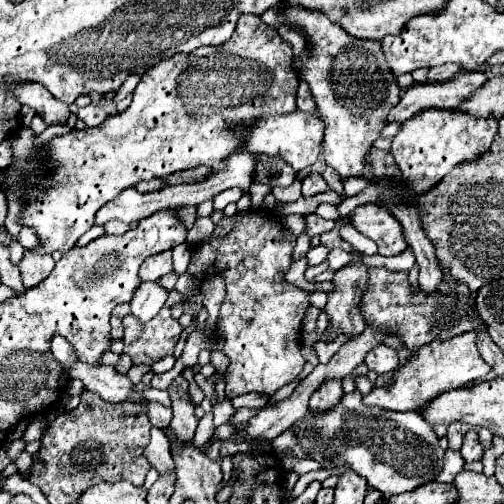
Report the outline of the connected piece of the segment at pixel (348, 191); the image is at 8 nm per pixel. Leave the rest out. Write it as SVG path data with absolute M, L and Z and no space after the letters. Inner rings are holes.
M350 177L341 180L344 186L342 196L352 197L358 194L360 191L370 186L370 181L359 177Z

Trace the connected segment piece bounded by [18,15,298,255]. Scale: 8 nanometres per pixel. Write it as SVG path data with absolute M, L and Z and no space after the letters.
M240 15L238 23L236 23L236 29L234 29L234 35L222 43L220 47L200 47L188 55L174 55L172 59L164 59L160 61L156 67L148 69L136 91L134 91L134 99L132 103L128 105L126 111L114 115L114 117L108 117L102 125L98 127L92 127L92 129L72 129L70 133L64 133L64 135L58 135L54 139L50 139L48 143L42 145L42 149L46 151L44 155L44 161L46 165L52 169L52 181L48 183L48 187L44 189L44 193L36 199L24 199L22 201L22 207L20 207L20 215L18 215L18 223L24 227L32 227L36 237L40 239L40 247L36 247L36 253L40 255L50 255L54 251L60 251L60 253L66 253L70 251L76 241L94 225L94 215L96 211L106 205L108 201L112 201L114 197L118 197L124 189L128 187L134 187L138 181L148 181L148 179L156 179L156 177L164 177L164 175L170 175L174 171L182 171L182 169L190 169L190 167L196 167L196 165L206 165L210 169L220 169L224 167L224 157L230 155L234 149L236 149L236 143L240 143L240 127L248 127L250 119L254 119L256 115L262 115L262 113L292 113L296 109L296 89L298 89L298 77L292 69L292 47L278 35L276 29L268 27L258 15Z

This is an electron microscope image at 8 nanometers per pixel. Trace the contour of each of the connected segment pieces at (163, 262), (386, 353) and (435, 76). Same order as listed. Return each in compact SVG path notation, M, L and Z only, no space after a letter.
M164 251L160 255L148 257L140 267L140 279L142 281L156 281L158 277L172 271L172 251Z
M380 345L380 347L374 347L372 351L368 351L368 355L364 357L364 363L368 365L370 371L374 371L378 375L394 371L400 365L396 351L386 345Z
M448 63L448 67L432 67L432 69L428 69L426 83L444 83L444 81L452 79L458 71L460 71L460 67L456 67L456 63Z

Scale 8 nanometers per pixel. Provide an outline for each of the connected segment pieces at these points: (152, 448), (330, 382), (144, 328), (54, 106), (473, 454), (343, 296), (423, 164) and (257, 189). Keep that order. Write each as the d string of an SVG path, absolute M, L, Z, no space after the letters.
M152 429L152 437L150 437L150 443L144 451L144 457L148 457L148 463L152 467L158 469L158 473L168 473L168 471L174 471L174 461L172 461L172 455L170 455L170 447L168 447L168 437L160 431L160 429Z
M340 377L326 379L326 381L312 393L312 399L310 399L310 409L312 409L312 413L326 411L326 409L334 407L334 405L342 399L342 395L344 395L344 391L342 391L342 379L340 379Z
M166 307L146 323L128 315L122 319L122 325L124 353L132 357L134 365L154 365L164 355L172 355L182 333L180 323L172 319Z
M20 83L10 85L16 99L22 99L24 105L30 105L38 111L38 115L44 119L46 125L64 125L70 111L68 105L60 103L50 95L50 91L38 83Z
M474 429L466 431L466 435L464 435L464 445L462 445L460 453L462 453L464 461L480 461L480 459L482 459L484 447L482 447L480 441L478 441L478 431L474 431Z
M356 263L352 267L344 267L330 279L332 291L328 293L328 303L324 307L330 331L320 333L320 341L334 341L338 335L346 335L348 339L354 339L362 335L366 329L364 319L360 319L360 287L366 283L368 267Z
M428 109L402 123L400 133L392 141L392 155L412 189L422 195L436 187L444 175L452 171L452 167L466 161L476 161L480 155L484 155L490 149L496 133L498 123L494 119L476 119L450 109Z
M255 184L249 188L250 196L251 196L251 203L252 207L260 207L266 195L271 192L271 187L264 184Z

